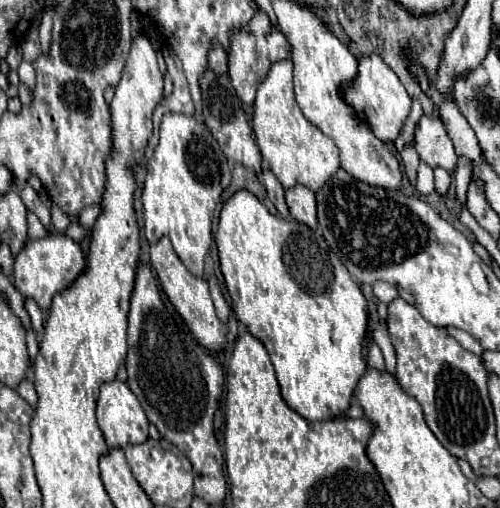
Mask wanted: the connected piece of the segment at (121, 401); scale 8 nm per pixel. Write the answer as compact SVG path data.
M117 379L101 385L101 393L97 399L97 423L99 423L99 429L101 429L109 449L125 447L125 445L133 445L133 443L145 443L149 437L149 433L147 433L149 421L147 421L145 411L141 409L141 405L139 405L137 397L131 393L131 389Z

